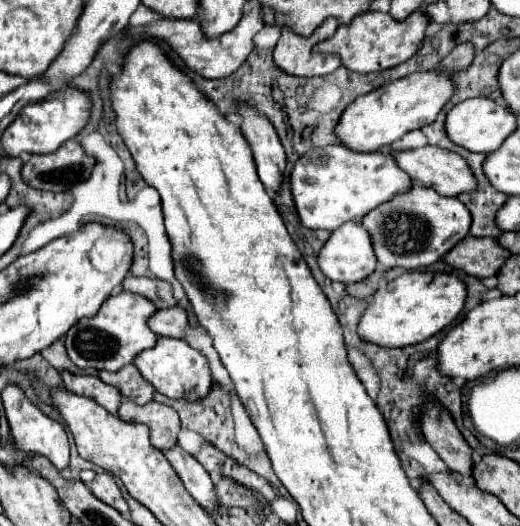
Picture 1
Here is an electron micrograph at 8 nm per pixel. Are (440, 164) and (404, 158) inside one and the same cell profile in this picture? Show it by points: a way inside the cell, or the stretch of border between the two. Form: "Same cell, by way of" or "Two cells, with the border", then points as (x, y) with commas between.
Same cell, by way of (431, 160)

